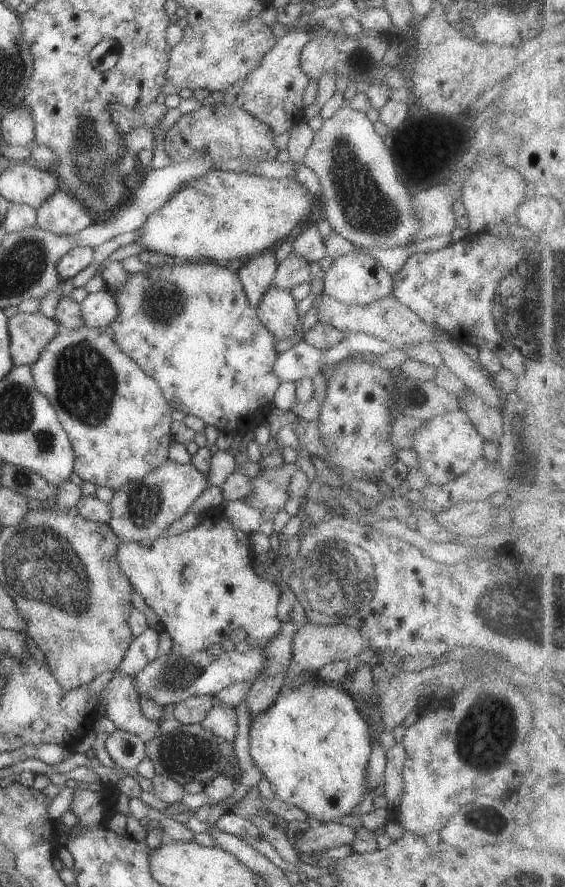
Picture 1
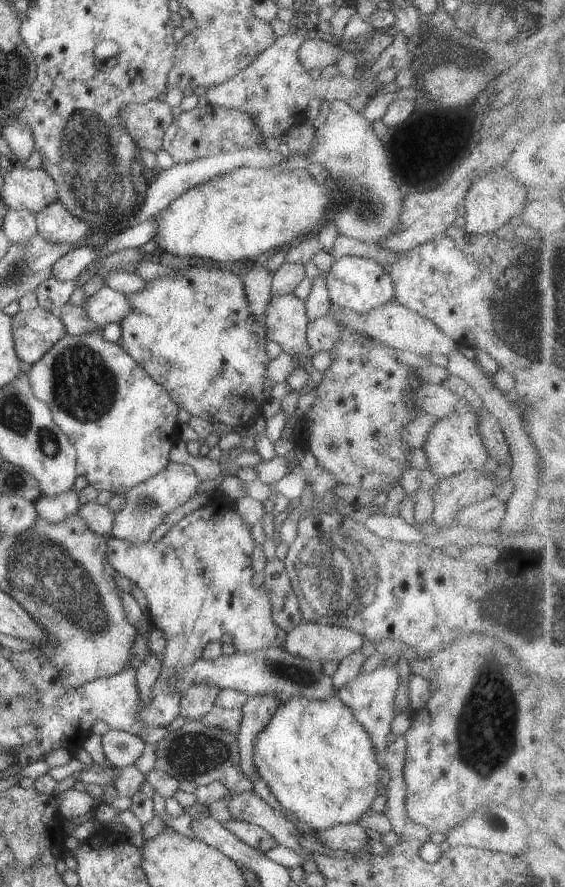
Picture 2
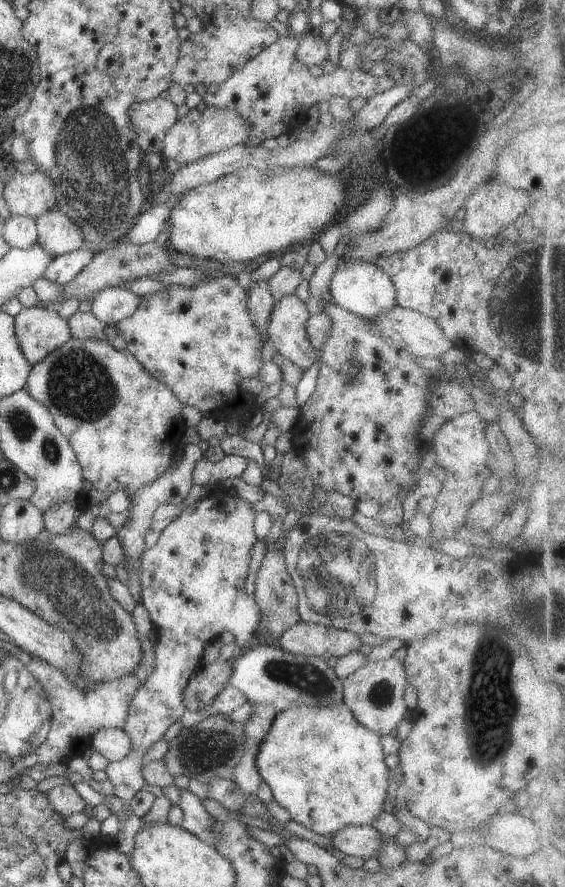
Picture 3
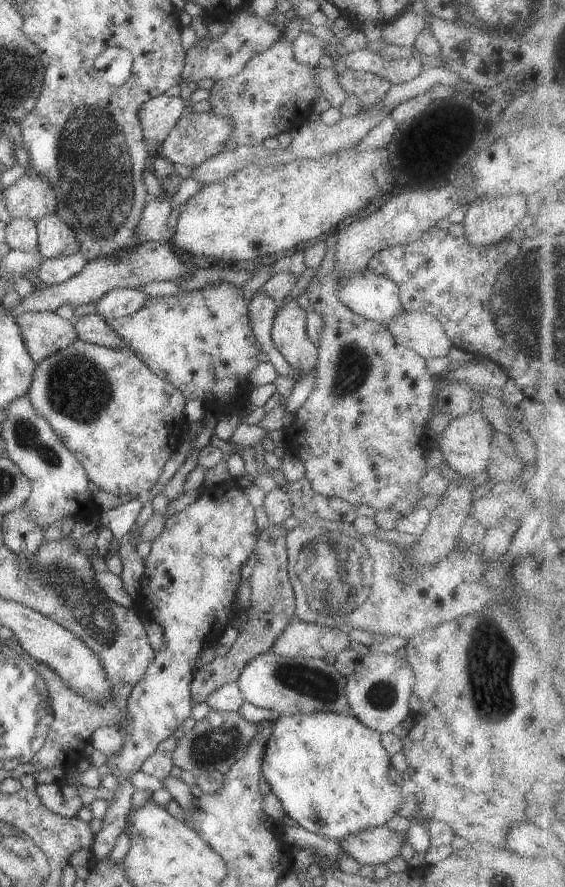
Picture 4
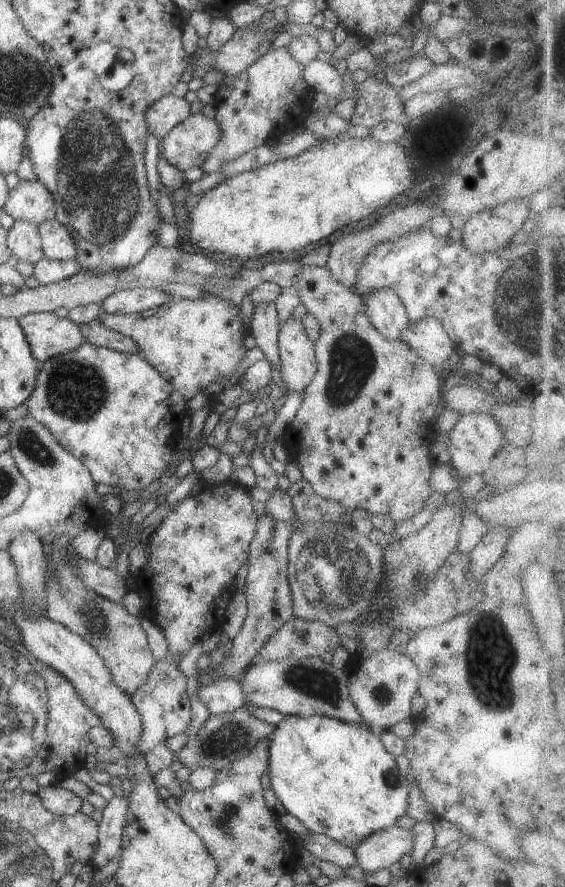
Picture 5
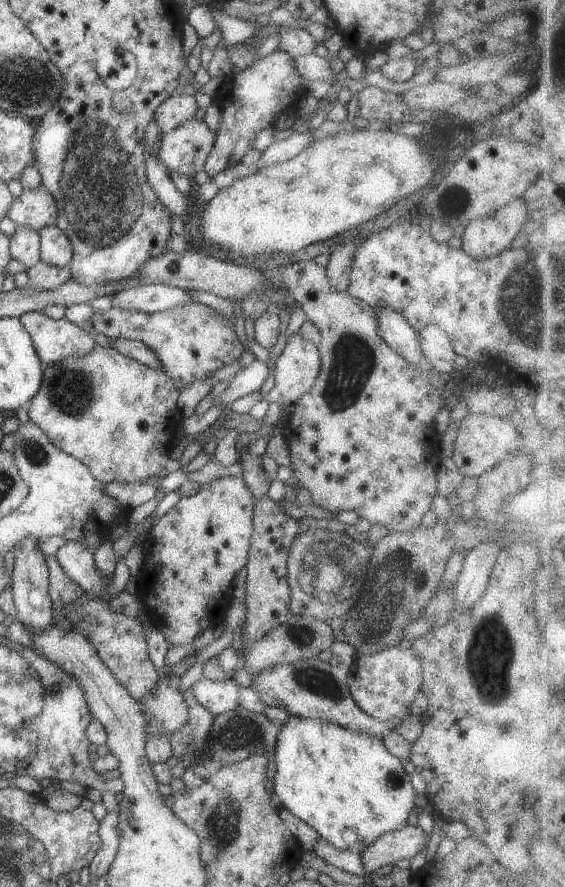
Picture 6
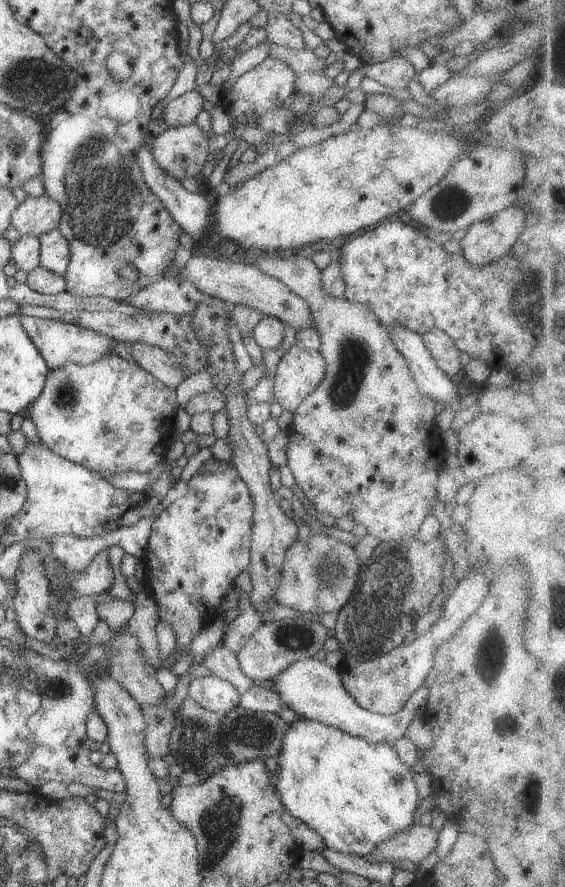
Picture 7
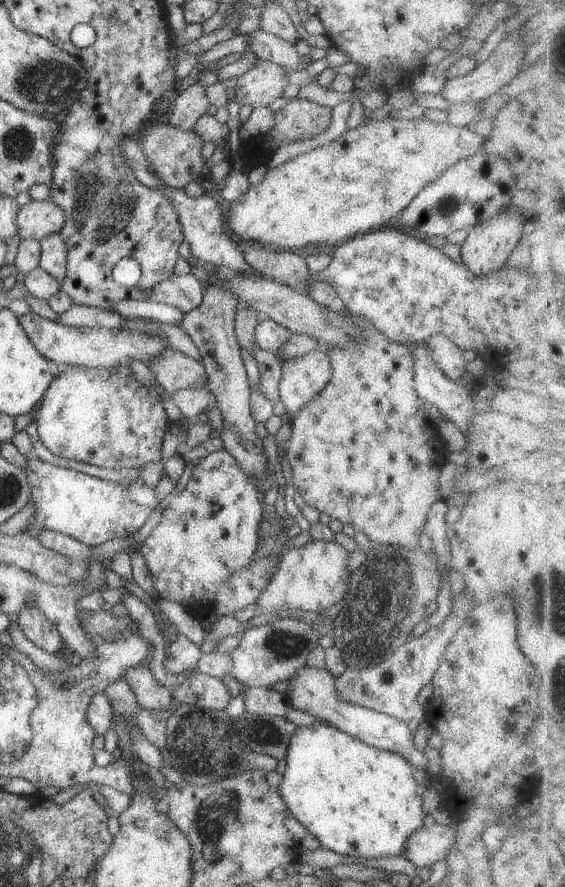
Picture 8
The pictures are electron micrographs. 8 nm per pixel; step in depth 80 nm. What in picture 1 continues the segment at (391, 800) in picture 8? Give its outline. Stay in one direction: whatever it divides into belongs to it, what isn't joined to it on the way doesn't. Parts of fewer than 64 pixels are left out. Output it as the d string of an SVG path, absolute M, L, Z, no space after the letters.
M321 680L318 682L306 682L306 686L298 686L298 688L290 688L286 682L285 686L280 690L276 702L274 702L270 708L266 708L266 710L252 722L252 726L250 726L250 756L252 756L252 761L254 761L255 766L262 772L263 777L272 785L276 798L289 807L298 807L305 812L308 817L313 818L317 824L321 822L324 824L334 823L337 819L341 820L343 817L350 816L353 809L364 800L365 794L368 795L370 793L370 786L366 784L366 770L368 770L372 749L373 746L369 736L368 722L364 720L357 702L349 695L349 691L343 689L339 684L325 683Z

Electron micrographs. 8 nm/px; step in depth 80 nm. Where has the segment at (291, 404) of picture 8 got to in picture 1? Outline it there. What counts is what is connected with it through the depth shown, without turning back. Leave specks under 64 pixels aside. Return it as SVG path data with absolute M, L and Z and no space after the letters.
M272 285L258 306L258 319L274 334L277 341L295 338L296 343L305 338L304 324L297 311L298 301L288 290Z

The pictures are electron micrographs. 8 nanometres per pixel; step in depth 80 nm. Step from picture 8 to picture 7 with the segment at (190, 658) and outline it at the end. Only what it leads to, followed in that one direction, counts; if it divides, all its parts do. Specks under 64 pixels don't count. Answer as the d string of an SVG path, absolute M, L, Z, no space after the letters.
M222 461L229 465L227 470L216 474L206 474L206 476L198 476L198 474L193 474L190 480L187 480L188 493L184 497L178 497L176 500L164 509L152 523L151 531L144 547L142 560L145 564L145 576L148 580L148 590L152 594L148 596L155 597L155 600L159 604L159 618L170 624L173 628L176 636L176 648L172 651L171 655L175 656L175 662L177 662L182 655L191 654L186 651L185 648L192 642L192 639L203 629L203 626L209 624L209 622L214 619L214 610L220 608L220 603L223 602L223 597L225 594L231 590L234 584L234 579L242 571L247 571L248 566L251 561L251 546L252 546L252 533L253 533L253 516L254 516L254 499L250 494L250 489L248 485L240 478L238 471L235 466L230 461Z

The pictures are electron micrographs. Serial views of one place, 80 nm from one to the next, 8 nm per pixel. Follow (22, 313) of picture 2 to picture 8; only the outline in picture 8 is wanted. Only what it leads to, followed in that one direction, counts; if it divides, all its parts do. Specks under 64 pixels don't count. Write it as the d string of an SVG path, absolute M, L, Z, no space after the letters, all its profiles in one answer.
M30 313L19 318L24 332L38 349L38 352L47 358L55 369L68 365L82 365L87 367L115 367L128 365L132 360L141 360L145 364L166 347L170 347L168 338L150 337L140 333L132 333L118 329L81 329L63 325Z

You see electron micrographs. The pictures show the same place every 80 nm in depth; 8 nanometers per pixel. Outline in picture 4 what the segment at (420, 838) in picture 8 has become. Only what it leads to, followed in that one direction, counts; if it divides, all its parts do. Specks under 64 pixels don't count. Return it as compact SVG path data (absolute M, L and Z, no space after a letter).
M384 826L350 833L338 842L348 855L352 855L368 870L375 864L386 864L391 858L400 855L400 846L406 842L406 836Z

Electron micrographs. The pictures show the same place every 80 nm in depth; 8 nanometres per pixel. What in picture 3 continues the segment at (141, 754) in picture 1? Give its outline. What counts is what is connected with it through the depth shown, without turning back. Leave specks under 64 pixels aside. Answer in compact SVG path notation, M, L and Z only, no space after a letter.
M104 728L94 734L93 748L109 762L118 762L132 750L132 740L123 729Z

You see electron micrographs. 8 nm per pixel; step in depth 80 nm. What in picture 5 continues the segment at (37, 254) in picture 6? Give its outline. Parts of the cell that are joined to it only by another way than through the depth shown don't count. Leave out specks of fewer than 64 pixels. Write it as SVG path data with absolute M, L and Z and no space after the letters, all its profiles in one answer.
M15 220L8 231L6 244L11 250L13 259L36 264L44 257L40 231L33 222Z

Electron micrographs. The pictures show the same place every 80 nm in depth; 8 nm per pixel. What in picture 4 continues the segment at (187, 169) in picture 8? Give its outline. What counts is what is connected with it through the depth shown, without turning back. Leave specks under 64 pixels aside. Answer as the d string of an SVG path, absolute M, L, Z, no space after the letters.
M212 110L203 113L186 112L178 119L176 126L170 130L170 134L159 144L158 154L172 164L182 164L188 168L194 168L207 158L225 150L225 144L233 134L235 124L230 117L221 117Z

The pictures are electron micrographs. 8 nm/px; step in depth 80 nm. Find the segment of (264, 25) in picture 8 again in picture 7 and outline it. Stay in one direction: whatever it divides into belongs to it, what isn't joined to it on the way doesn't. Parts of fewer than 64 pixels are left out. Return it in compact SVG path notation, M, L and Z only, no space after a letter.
M271 12L264 28L268 35L267 40L273 44L294 50L306 48L304 35L302 35L300 29L282 13Z

